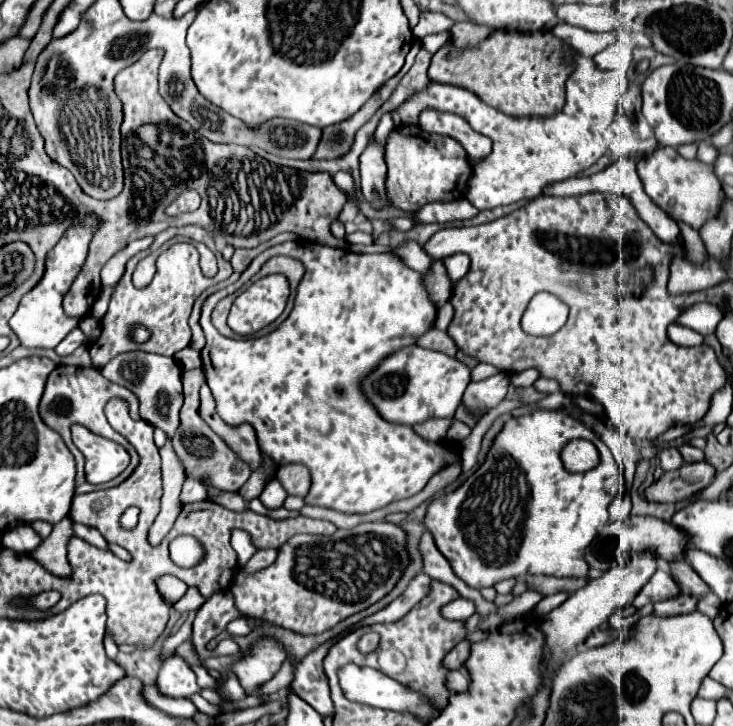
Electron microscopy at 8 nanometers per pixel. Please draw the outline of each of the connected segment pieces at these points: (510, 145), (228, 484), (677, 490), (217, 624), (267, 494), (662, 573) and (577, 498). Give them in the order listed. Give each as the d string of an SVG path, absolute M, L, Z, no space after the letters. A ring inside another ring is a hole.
M574 50L570 52L570 64L572 64L572 72L568 74L566 80L566 106L562 108L562 112L558 112L552 118L514 118L514 116L506 116L500 110L488 106L486 102L482 102L474 92L462 88L462 86L454 86L454 84L442 84L442 82L430 82L426 88L418 90L416 94L412 94L406 102L402 102L396 110L392 110L392 118L396 128L404 126L404 124L418 124L418 116L424 110L438 110L438 112L452 112L462 116L476 132L488 136L492 140L492 152L474 166L472 172L472 180L468 182L468 200L478 208L496 208L496 206L506 206L512 202L520 202L520 200L532 200L536 196L544 194L546 186L552 186L556 182L564 182L568 178L578 176L582 170L590 168L600 156L608 154L608 142L604 140L604 132L610 128L616 110L623 108L625 114L633 118L641 111L642 99L640 93L640 85L633 84L625 74L614 76L612 70L600 70L596 66L596 62L588 56L584 56L582 52Z
M194 386L194 392L188 392L188 396L184 396L184 406L180 410L180 426L178 426L176 434L172 436L172 446L176 450L178 460L184 466L186 476L190 476L198 482L206 480L212 488L218 488L218 490L236 492L246 484L246 480L250 476L250 468L248 468L248 464L240 462L240 458L232 450L228 450L228 446L198 416L198 404L200 404L198 390L200 390L200 386Z
M708 462L684 464L680 470L662 474L646 490L646 500L668 502L668 504L690 500L694 494L702 492L712 482L714 476L716 476L716 468Z
M230 590L216 592L216 596L208 598L198 608L198 614L196 614L196 620L194 620L194 626L192 626L194 628L192 642L198 650L198 654L200 656L206 654L206 642L210 642L222 630L226 630L228 622L232 622L236 618L246 618L252 628L260 628L264 624L264 620L260 620L260 618L240 614L234 606L234 596L232 596Z
M274 478L274 480L264 488L264 492L260 494L260 502L262 502L268 510L276 510L276 508L282 508L286 496L288 496L288 494L282 490L282 484Z
M659 558L658 568L654 572L652 580L648 580L648 584L638 592L638 596L634 600L634 606L642 608L646 604L654 604L654 602L660 602L660 600L676 598L678 594L680 594L680 586L674 580L669 564L662 558Z
M542 410L542 412L534 412L534 414L526 414L526 416L518 416L518 418L510 418L504 426L504 430L496 436L494 440L494 446L486 458L486 462L454 492L434 500L430 506L428 506L428 514L426 514L426 528L432 532L434 540L436 540L436 546L438 550L448 558L454 574L464 580L470 588L476 588L476 590L482 590L482 588L488 588L488 586L494 586L506 578L518 578L518 576L524 576L524 574L544 574L544 576L586 576L590 566L584 558L586 554L586 548L594 542L594 538L598 536L598 528L602 524L606 524L608 520L608 506L620 496L622 492L622 468L620 464L614 460L610 448L604 444L604 440L600 440L600 436L596 432L592 432L582 420L578 420L576 416L564 412L564 410ZM576 438L596 438L596 448L600 452L600 464L588 472L580 472L580 474L574 474L574 472L568 472L564 468L564 462L562 462L562 448L570 442L570 440L576 440Z

